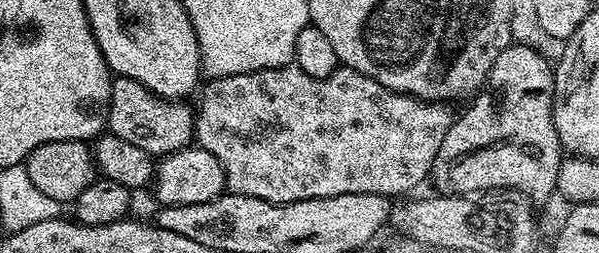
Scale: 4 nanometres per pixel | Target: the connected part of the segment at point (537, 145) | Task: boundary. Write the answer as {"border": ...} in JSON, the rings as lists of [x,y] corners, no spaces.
{"border":[[[512,42],[497,57],[489,73],[486,86],[470,100],[467,112],[451,124],[441,149],[431,166],[430,182],[435,182],[435,191],[441,195],[474,195],[476,191],[520,191],[532,204],[540,205],[550,195],[556,194],[557,169],[565,158],[559,144],[557,129],[553,125],[551,100],[555,98],[555,77],[552,64],[547,64],[543,51],[534,46]]]}

